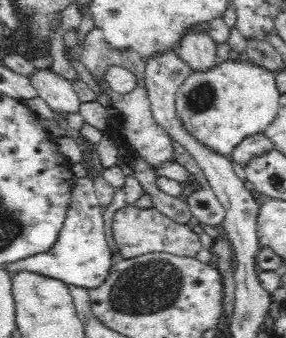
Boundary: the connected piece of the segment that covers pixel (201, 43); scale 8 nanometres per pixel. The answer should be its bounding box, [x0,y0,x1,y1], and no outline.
[178,32,220,72]

